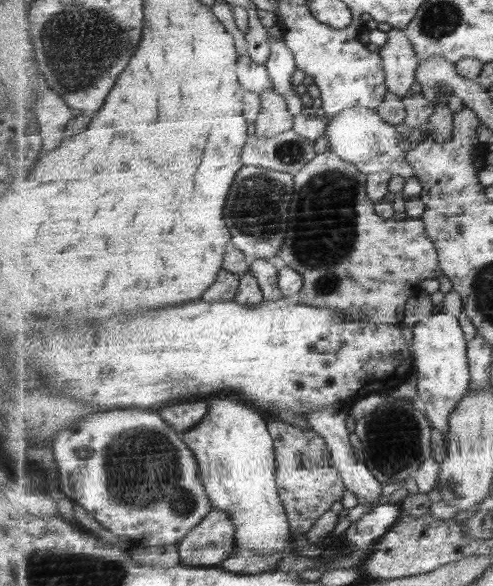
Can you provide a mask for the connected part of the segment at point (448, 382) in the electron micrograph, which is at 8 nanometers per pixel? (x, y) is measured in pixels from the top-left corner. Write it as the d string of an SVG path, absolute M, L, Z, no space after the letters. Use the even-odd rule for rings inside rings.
M433 312L412 328L414 331L413 354L419 398L426 408L426 417L431 425L443 435L450 430L450 419L460 400L473 386L469 363L468 344L457 316L446 312Z

